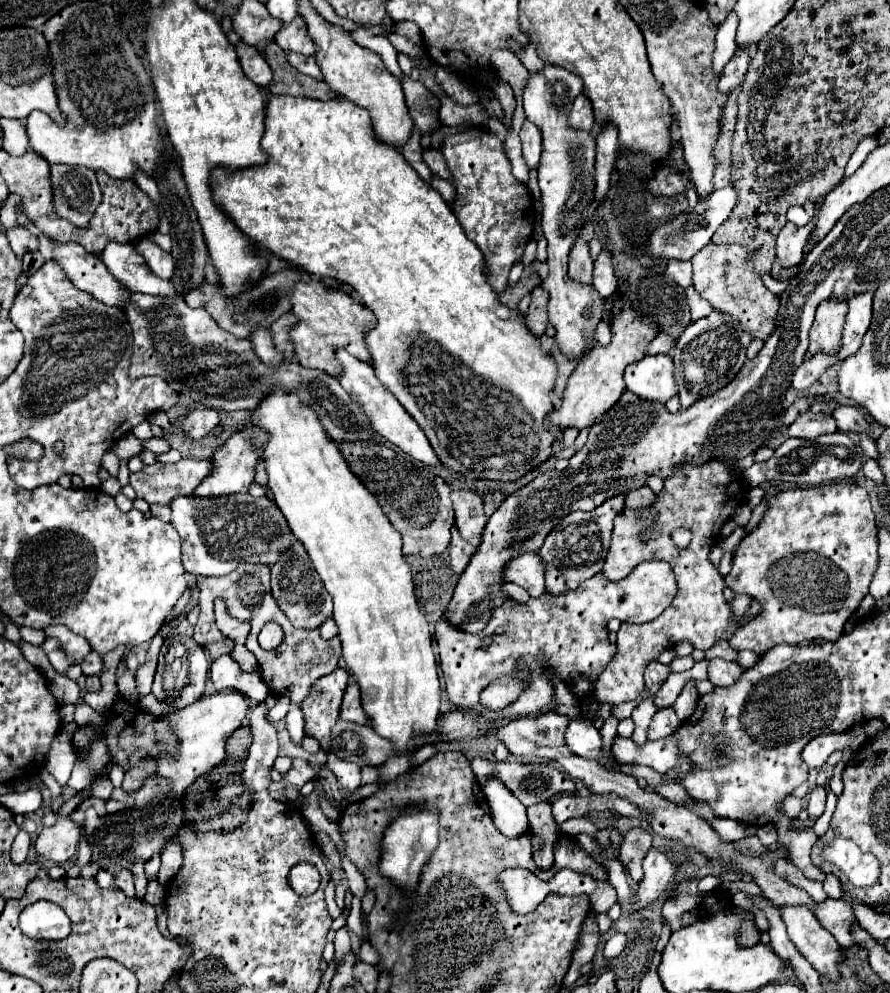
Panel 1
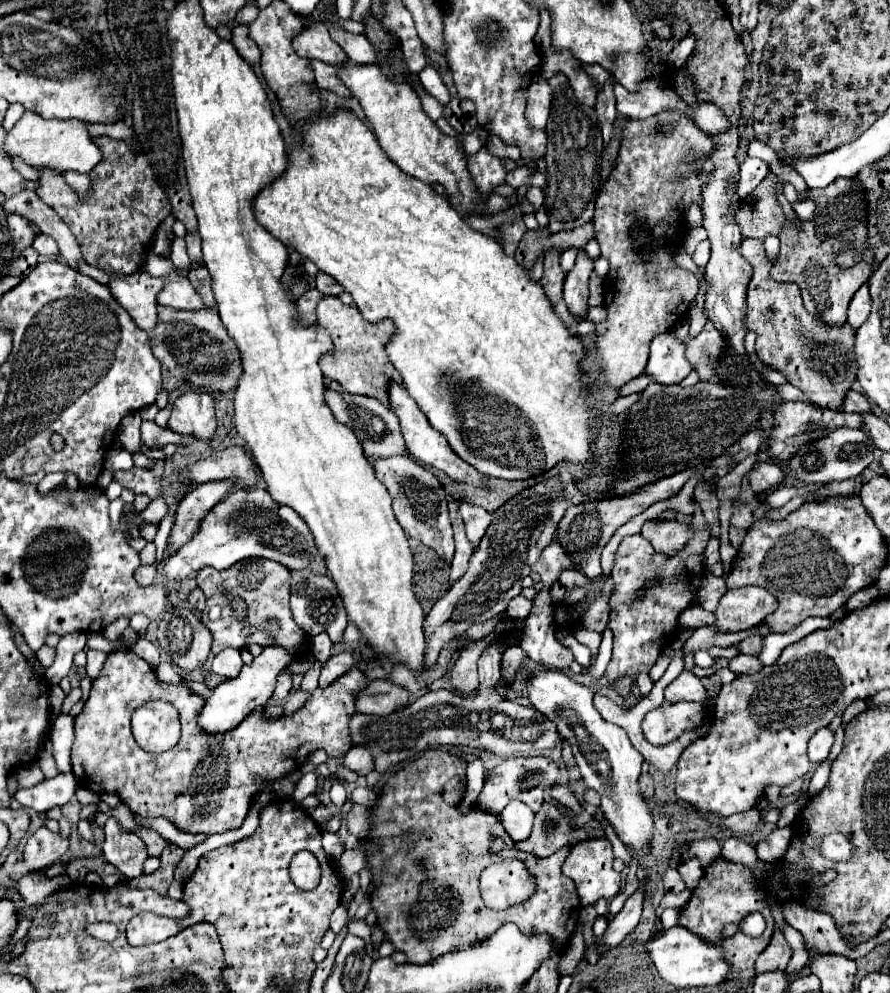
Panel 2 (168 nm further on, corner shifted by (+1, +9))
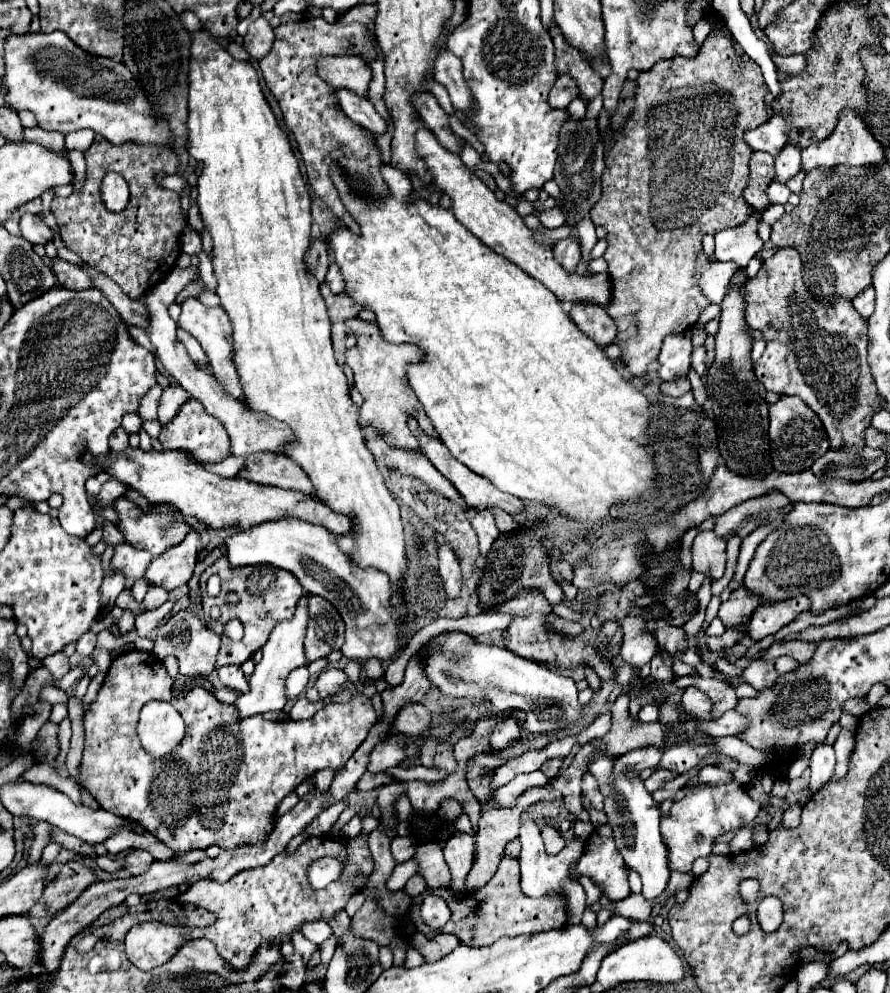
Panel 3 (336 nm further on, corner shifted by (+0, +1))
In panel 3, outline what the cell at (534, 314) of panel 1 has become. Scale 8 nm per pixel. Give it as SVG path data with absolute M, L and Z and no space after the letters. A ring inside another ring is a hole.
M569 237L559 241L553 247L553 255L557 259L557 263L561 267L565 267L567 273L573 273L581 261L581 249L579 249L579 239L577 237Z

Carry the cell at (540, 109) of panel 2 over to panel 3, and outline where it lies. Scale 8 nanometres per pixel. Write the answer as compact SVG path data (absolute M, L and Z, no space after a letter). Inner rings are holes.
M561 75L561 77L557 77L555 85L551 87L547 101L555 109L565 109L569 105L569 101L575 99L577 95L579 95L579 91L577 91L575 81L569 75Z

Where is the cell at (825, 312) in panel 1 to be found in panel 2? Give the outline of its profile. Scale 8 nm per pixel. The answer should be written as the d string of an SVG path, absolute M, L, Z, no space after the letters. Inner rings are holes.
M856 177L836 179L826 189L806 189L802 199L814 201L814 215L812 219L800 221L800 225L794 225L794 221L786 219L778 235L782 247L778 253L778 261L772 267L772 277L798 283L806 309L812 315L820 317L830 325L842 325L846 323L846 309L850 305L850 299L870 279L874 271L874 253L866 245L866 191ZM842 247L854 247L856 251L860 251L862 259L856 265L842 269L836 263L836 255L842 251Z

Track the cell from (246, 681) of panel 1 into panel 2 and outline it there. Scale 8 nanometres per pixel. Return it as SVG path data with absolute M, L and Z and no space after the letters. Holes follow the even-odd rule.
M224 649L212 659L212 671L224 679L238 677L242 669L242 659L238 649Z

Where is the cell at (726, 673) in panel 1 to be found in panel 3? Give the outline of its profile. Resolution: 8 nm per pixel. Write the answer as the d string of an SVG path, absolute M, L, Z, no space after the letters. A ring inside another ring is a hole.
M751 661L745 669L743 669L743 673L739 675L739 679L743 679L745 683L749 683L751 687L755 687L755 689L763 689L763 687L771 687L773 683L775 683L775 679L777 679L779 675L777 675L777 671L775 671L775 667L773 667L773 663L769 661Z

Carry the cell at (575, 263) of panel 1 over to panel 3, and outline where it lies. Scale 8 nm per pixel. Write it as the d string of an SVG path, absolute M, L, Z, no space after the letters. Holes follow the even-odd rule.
M573 303L573 309L569 313L573 323L599 347L605 347L613 343L617 327L607 315L605 307L593 305L593 303Z

